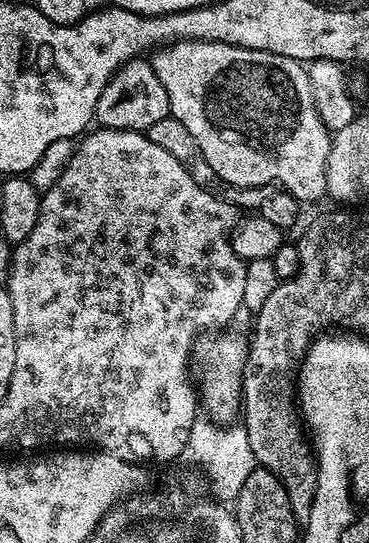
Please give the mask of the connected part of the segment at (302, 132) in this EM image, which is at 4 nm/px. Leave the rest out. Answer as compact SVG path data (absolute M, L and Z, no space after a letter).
M180 39L177 43L168 43L158 48L150 56L149 62L152 69L157 73L157 77L161 77L161 85L165 85L165 93L169 93L170 115L177 121L181 121L181 125L185 125L185 129L189 129L191 136L197 140L197 145L201 145L201 153L205 153L205 161L209 161L209 165L213 165L217 177L221 177L226 183L231 183L235 187L271 187L272 185L278 185L303 205L315 203L319 198L324 198L327 195L326 162L329 161L333 135L332 132L327 130L327 126L324 125L317 113L313 93L309 89L307 67L299 60L281 57L277 53L269 53L268 51L245 49L228 43L214 43L204 39Z

